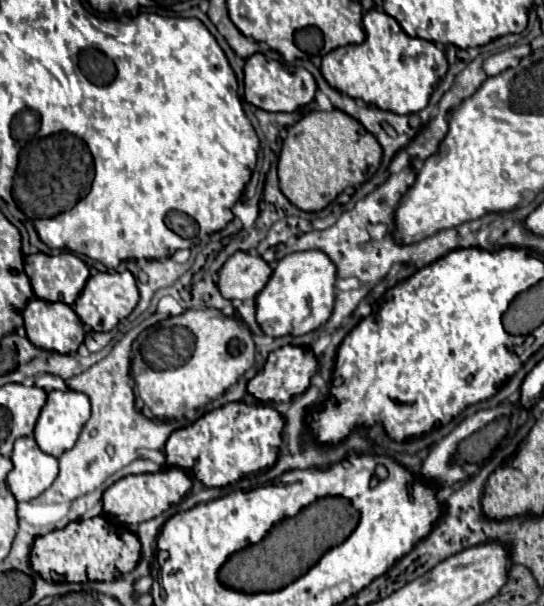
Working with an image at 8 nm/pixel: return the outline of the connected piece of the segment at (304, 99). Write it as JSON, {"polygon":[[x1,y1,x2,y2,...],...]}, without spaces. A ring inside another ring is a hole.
{"polygon":[[254,54,246,60,244,66,244,98,256,108,268,112,294,112,296,108,314,100,316,82,306,68,292,68,282,62,270,60,264,54]]}

